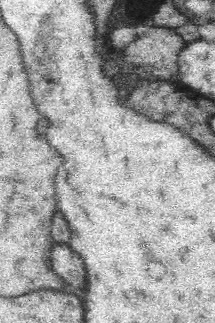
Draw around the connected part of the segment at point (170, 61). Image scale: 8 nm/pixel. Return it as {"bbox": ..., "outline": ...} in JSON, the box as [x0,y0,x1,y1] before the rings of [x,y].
{"bbox":[123,26,188,81],"outline":[[[150,26],[149,31],[138,37],[123,49],[123,63],[131,63],[153,72],[159,79],[175,81],[178,79],[178,57],[188,43],[173,28]]]}

